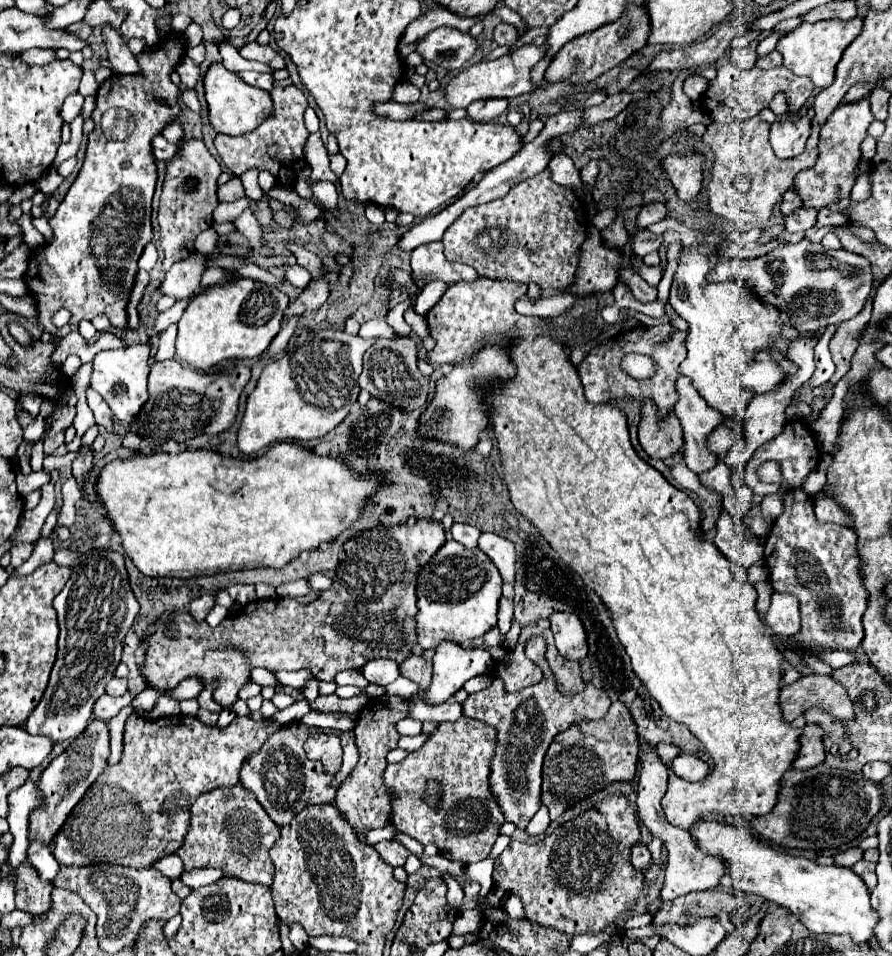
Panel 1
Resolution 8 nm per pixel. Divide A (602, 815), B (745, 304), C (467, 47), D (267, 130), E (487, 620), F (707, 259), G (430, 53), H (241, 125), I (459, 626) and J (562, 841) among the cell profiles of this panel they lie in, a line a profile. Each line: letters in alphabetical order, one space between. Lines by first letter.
A J
B F
C G
D
E I
H

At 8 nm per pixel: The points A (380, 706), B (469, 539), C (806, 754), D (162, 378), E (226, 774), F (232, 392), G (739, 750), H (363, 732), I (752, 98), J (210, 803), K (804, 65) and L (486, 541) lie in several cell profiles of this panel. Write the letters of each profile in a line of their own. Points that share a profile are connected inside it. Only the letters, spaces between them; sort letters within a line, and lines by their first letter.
A H
B
C
D F
E
G
I
J
K
L

